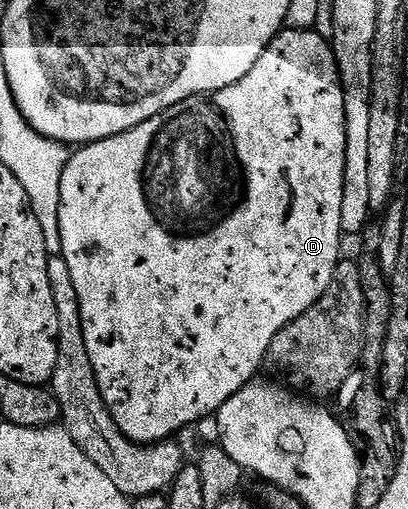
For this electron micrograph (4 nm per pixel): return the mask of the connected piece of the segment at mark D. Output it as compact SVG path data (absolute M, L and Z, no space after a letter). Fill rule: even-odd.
M285 28L276 34L268 49L262 51L262 59L250 67L247 77L240 82L244 89L231 85L230 91L226 91L228 117L224 117L224 125L212 133L212 149L145 149L158 128L153 119L125 133L83 146L79 150L80 157L69 156L62 171L58 207L58 227L62 235L59 256L66 259L66 267L70 267L70 276L74 279L74 291L80 293L80 318L82 335L86 335L86 351L90 351L90 363L94 367L100 394L114 423L118 423L122 435L140 445L155 445L158 441L175 438L175 433L182 432L187 425L188 428L195 427L204 417L216 415L240 388L246 387L261 372L259 369L265 364L274 335L318 303L322 291L330 287L330 279L342 259L340 237L342 187L346 171L346 103L330 41L312 29ZM236 139L246 149L246 161L252 161L252 178L248 178L248 165L244 165L244 157L240 157L240 145L236 145ZM240 165L244 165L244 201L220 201L220 193L228 193L232 177L240 177L240 173L236 173ZM248 193L252 193L252 209L246 209L244 217L236 219L236 231L228 237L224 237L224 233L216 233L216 229L224 229L224 225L228 225L228 221L232 221L232 217L248 205Z

